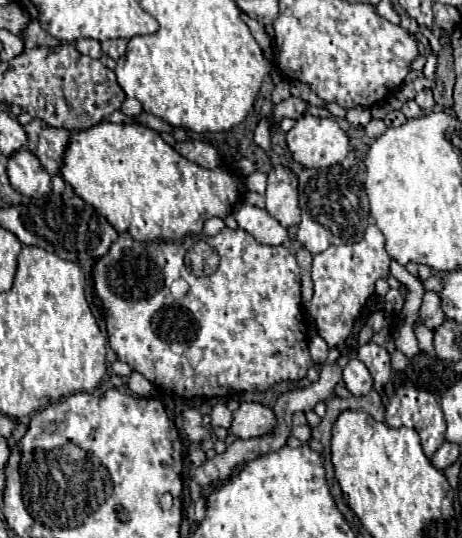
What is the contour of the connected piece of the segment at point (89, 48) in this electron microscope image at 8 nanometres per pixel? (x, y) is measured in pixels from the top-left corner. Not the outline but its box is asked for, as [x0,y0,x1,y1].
[77,40,103,58]

